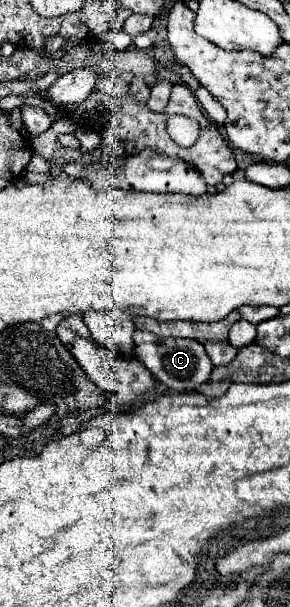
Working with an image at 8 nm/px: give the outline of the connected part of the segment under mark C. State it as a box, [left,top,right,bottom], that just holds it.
[134,331,212,393]

